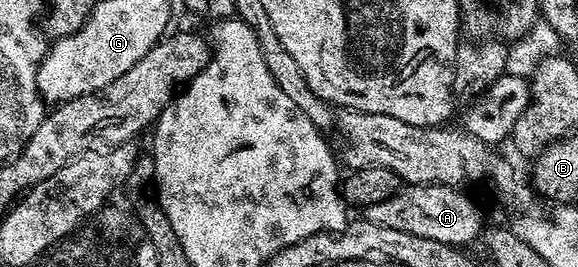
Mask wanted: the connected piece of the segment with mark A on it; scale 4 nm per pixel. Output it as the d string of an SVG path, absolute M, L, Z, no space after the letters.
M419 184L400 186L400 189L387 200L364 208L363 217L371 221L379 219L379 225L385 226L387 219L391 219L393 229L407 231L451 246L467 247L475 237L477 239L482 234L481 225L484 218L482 208L471 211L471 207L467 207L469 195L459 199L459 193L451 195L451 189L443 191L443 184L435 184L435 191L431 191L431 203L423 203L423 195L427 195L427 191L419 191Z

